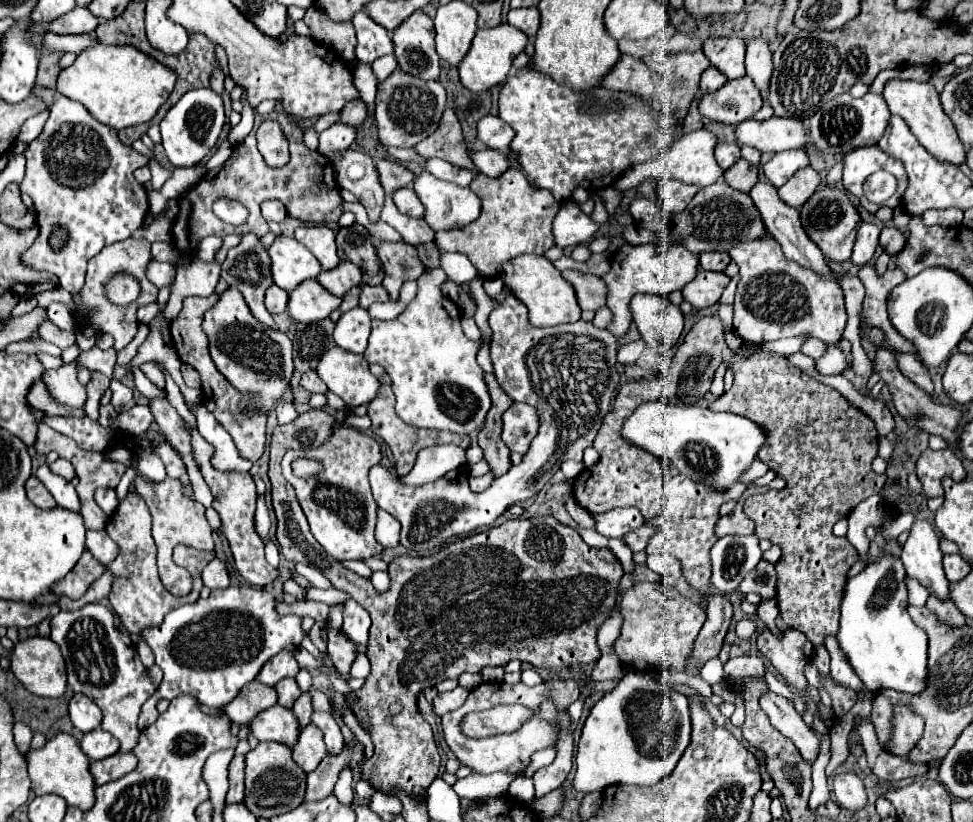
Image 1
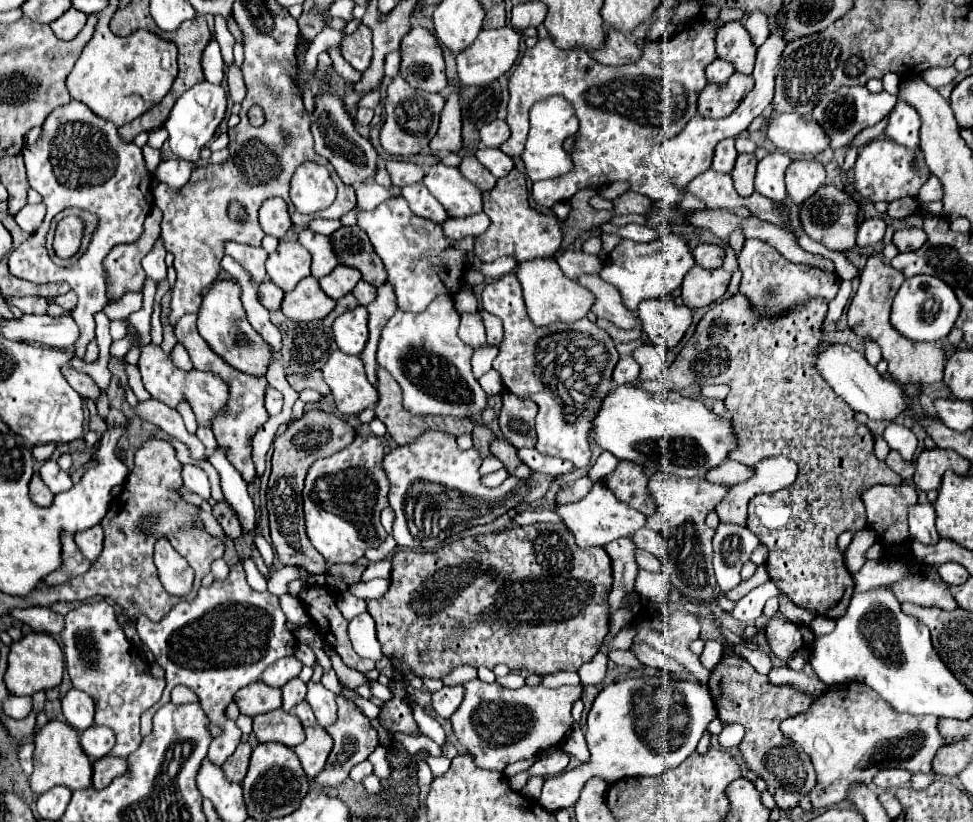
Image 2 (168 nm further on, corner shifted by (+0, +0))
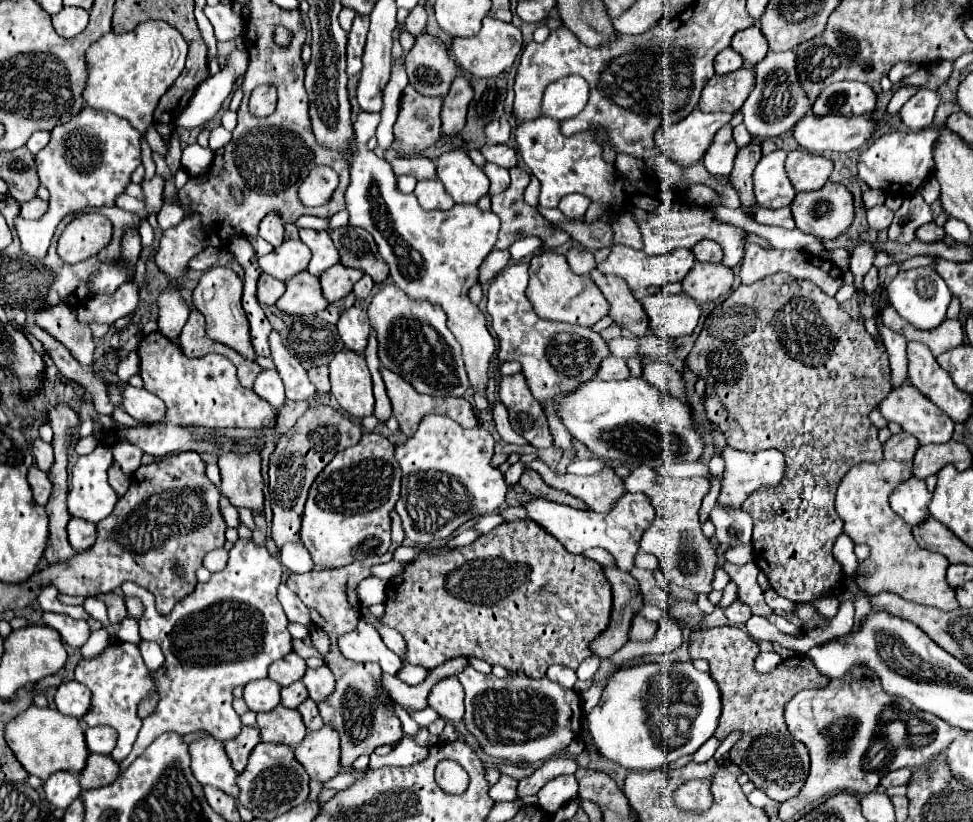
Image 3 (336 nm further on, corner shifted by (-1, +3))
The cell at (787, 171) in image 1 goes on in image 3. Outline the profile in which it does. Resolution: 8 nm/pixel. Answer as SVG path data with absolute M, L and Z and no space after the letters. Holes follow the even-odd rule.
M775 150L759 160L753 172L755 198L759 206L783 208L793 202L795 188L791 186L785 174L785 158L787 158L785 150Z

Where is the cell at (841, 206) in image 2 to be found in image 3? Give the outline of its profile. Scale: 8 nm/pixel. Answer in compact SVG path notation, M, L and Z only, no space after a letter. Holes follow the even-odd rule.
M827 182L821 190L815 192L799 192L791 202L791 212L797 228L805 234L817 236L821 240L833 240L847 232L853 222L853 194L835 182Z

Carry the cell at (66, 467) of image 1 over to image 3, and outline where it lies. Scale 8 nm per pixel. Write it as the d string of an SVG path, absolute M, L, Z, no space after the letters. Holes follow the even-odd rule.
M93 435L84 437L74 445L74 450L79 456L87 455L95 449L98 443Z

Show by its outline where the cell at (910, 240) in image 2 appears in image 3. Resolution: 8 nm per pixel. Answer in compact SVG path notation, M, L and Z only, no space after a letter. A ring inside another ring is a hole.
M935 222L923 224L915 230L915 238L921 242L939 242L945 236L945 230L941 226L937 226Z

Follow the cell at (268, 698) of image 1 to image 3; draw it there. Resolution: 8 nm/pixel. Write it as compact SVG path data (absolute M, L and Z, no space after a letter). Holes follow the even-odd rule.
M269 678L253 680L245 686L243 698L245 698L249 710L271 712L271 710L261 710L261 708L275 708L281 702L281 686Z

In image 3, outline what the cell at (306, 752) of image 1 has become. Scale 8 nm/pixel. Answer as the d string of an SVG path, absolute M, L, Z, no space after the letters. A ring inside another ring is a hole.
M331 726L307 732L295 748L295 758L305 766L309 778L327 782L339 772L339 734Z

